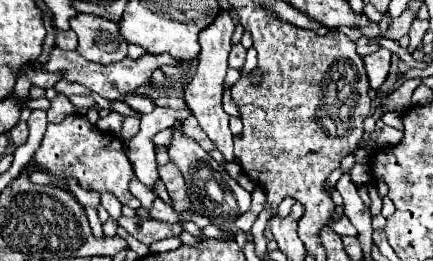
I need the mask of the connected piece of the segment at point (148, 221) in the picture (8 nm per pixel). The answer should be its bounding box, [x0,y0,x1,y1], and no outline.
[119,218,181,244]

